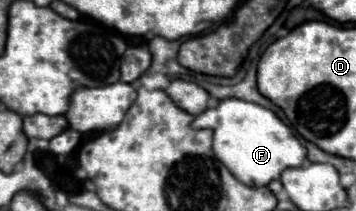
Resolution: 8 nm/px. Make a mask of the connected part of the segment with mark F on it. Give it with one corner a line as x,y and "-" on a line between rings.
242,99
220,101
218,107
206,109
202,115
198,115
192,127
214,131
214,155
220,163
226,163
238,181
250,187
264,187
270,181
280,179
282,171
302,167
308,157
306,147
274,111

